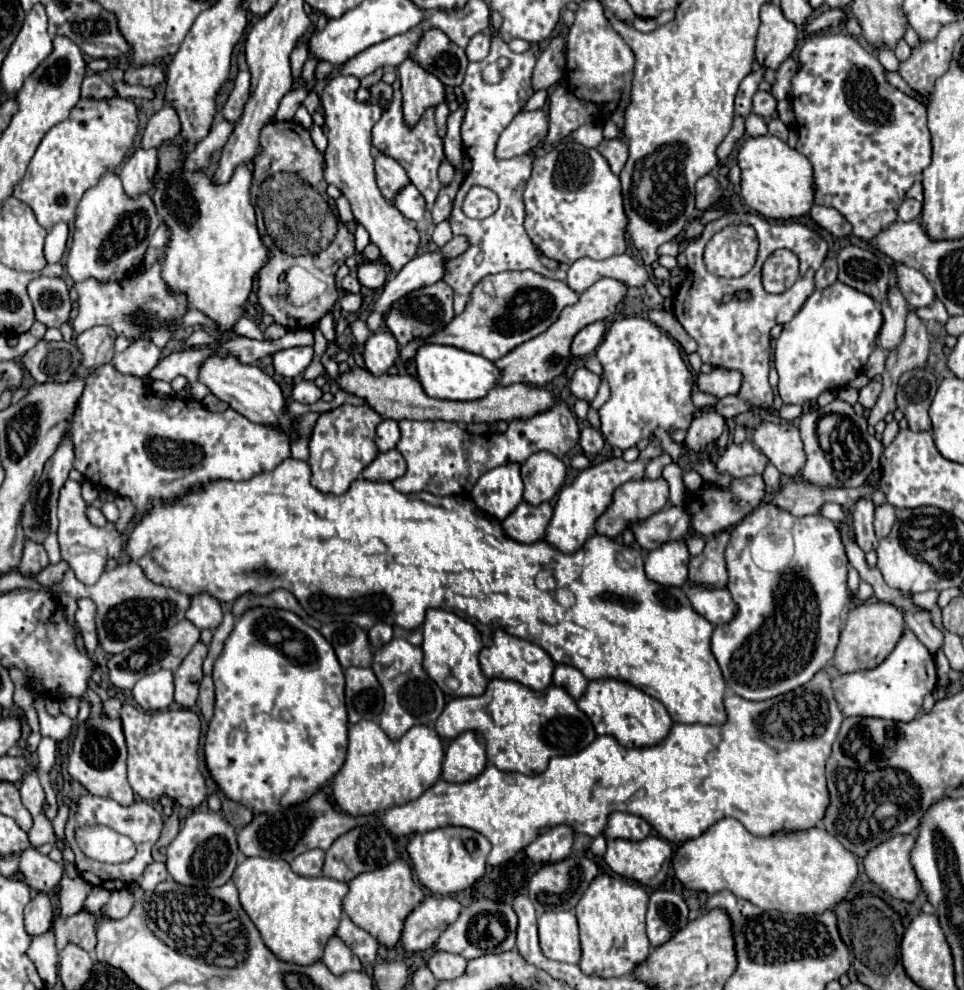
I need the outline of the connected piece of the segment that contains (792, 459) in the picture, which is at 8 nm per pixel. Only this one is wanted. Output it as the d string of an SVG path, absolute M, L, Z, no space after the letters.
M761 422L755 430L755 444L771 460L771 464L787 478L799 478L807 454L803 452L803 440L799 428L781 422Z

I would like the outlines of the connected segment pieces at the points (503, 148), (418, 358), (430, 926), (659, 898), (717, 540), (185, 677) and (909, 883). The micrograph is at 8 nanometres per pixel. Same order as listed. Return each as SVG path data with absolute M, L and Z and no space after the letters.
M543 110L519 112L515 120L501 132L495 146L499 160L509 160L521 154L529 154L547 136L547 114Z
M421 344L415 354L415 368L417 380L419 384L423 384L423 390L433 398L445 400L479 400L497 386L497 378L501 374L491 360L443 344Z
M427 896L405 920L401 944L409 952L433 948L437 938L451 926L461 912L461 904L451 896Z
M657 890L649 896L647 908L647 936L651 948L659 948L689 924L689 908L685 900L669 890Z
M719 532L707 538L705 550L691 558L689 562L689 580L707 586L711 590L723 588L727 584L727 570L725 570L725 558L723 550L729 542L729 532Z
M197 642L193 650L187 654L187 658L181 662L181 666L173 672L175 676L175 702L183 708L193 708L197 702L197 690L199 682L203 678L201 664L207 656L207 646L203 642Z
M905 834L875 846L863 860L867 876L891 896L913 902L919 896L921 884L911 864L911 848L917 836Z

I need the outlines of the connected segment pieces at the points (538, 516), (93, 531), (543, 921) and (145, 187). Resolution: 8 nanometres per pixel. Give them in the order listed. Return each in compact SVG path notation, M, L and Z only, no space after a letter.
M521 502L507 520L501 522L505 534L513 540L533 544L535 540L543 540L543 532L547 532L547 524L551 522L553 506L549 502L539 504L539 508Z
M67 480L61 488L61 494L59 494L59 532L57 534L59 534L59 546L61 546L63 560L69 562L75 576L83 584L95 584L99 580L99 576L103 574L105 562L109 558L119 558L121 546L123 546L123 540L115 532L113 524L107 524L105 528L97 528L85 518L85 500L81 498L81 486L75 480Z
M545 912L539 916L539 942L547 958L579 964L579 926L573 912Z
M135 150L133 156L123 164L119 178L127 196L141 196L143 192L151 194L151 180L157 172L157 150Z

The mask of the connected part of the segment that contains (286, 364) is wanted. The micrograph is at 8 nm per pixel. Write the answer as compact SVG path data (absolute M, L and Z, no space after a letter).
M301 346L301 348L287 348L283 352L273 354L273 368L277 374L295 378L303 374L303 370L313 360L313 346Z

